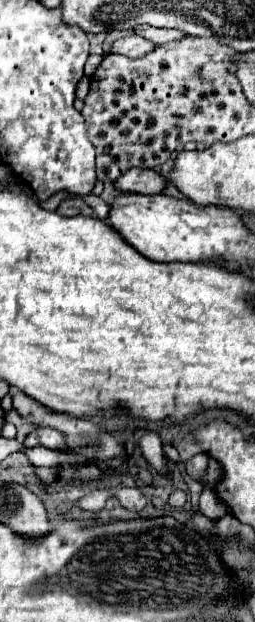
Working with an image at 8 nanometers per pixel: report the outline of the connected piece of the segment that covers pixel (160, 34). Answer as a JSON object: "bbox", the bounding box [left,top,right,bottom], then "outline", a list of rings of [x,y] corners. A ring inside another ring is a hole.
{"bbox":[134,24,186,44],"outline":[[[142,24],[142,26],[136,26],[134,32],[138,36],[144,36],[156,44],[168,44],[168,42],[176,42],[176,40],[182,40],[186,38],[186,32],[182,30],[168,30],[168,28],[154,28],[154,26],[148,26],[148,24]]]}

